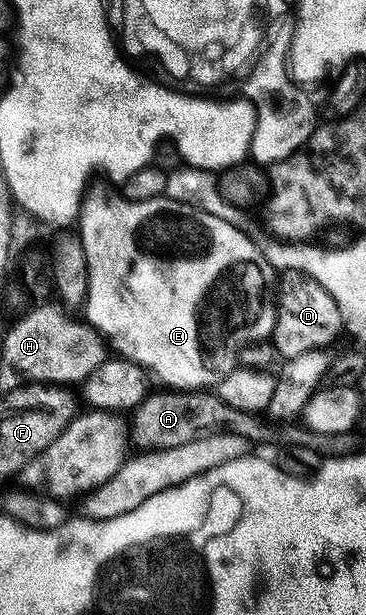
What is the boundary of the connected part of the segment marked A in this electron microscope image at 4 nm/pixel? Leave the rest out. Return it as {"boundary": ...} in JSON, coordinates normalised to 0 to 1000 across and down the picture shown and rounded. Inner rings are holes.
{"boundary":[[[440,636],[451,639],[410,637],[383,659],[361,667],[363,678],[347,685],[347,711],[361,728],[374,733],[410,730],[454,730],[456,727],[492,727],[500,720],[533,720],[533,714],[555,714],[590,704],[639,704],[656,711],[683,712],[686,704],[702,698],[705,680],[689,672],[664,672],[620,662],[609,649],[598,649],[582,636]]]}

